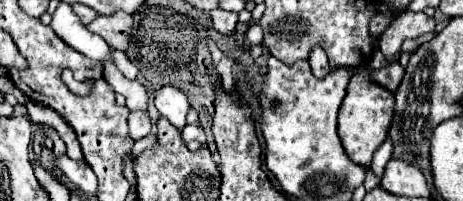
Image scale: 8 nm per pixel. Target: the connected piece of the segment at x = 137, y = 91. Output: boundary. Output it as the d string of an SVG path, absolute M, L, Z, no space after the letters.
M103 62L103 80L115 88L115 92L123 94L127 98L129 110L147 110L147 92L137 80L127 80L113 62Z

